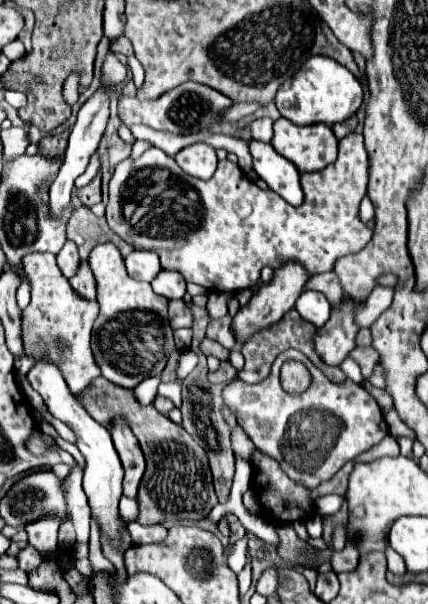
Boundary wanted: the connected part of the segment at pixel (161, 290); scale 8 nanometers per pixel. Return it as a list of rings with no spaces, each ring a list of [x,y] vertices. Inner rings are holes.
[[[161,270],[153,282],[151,282],[153,290],[165,298],[183,298],[185,294],[185,278],[183,274],[175,272],[175,270]]]

